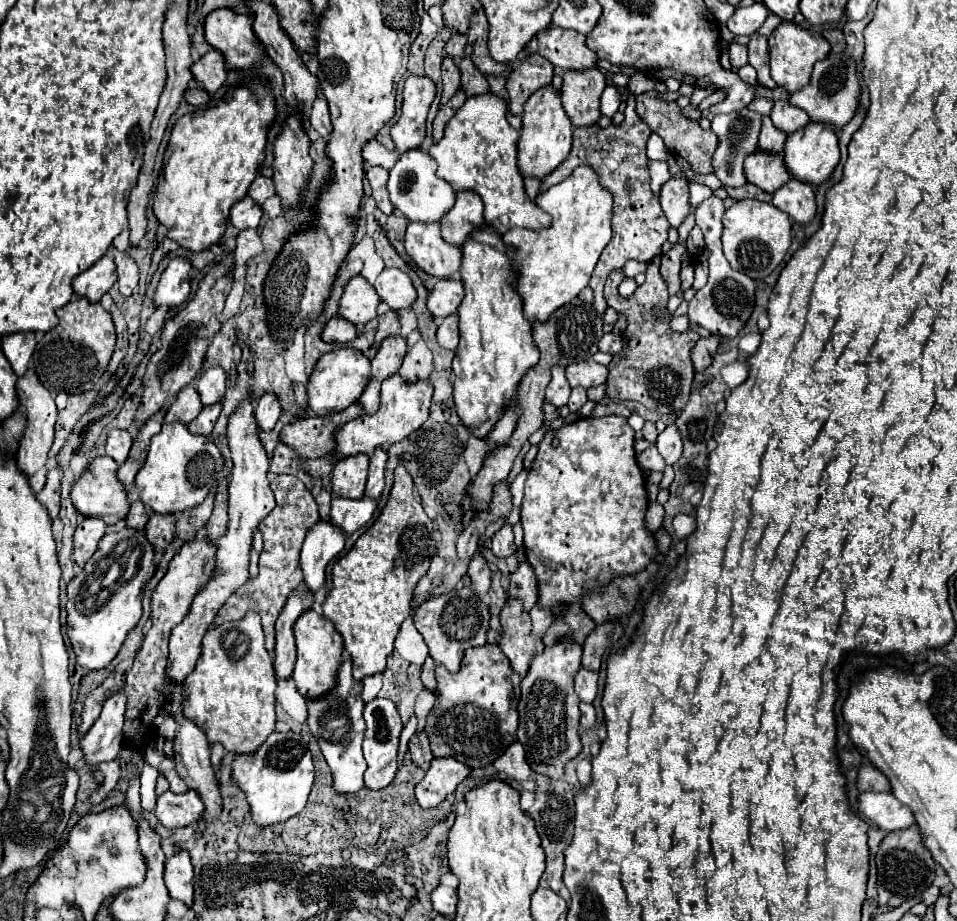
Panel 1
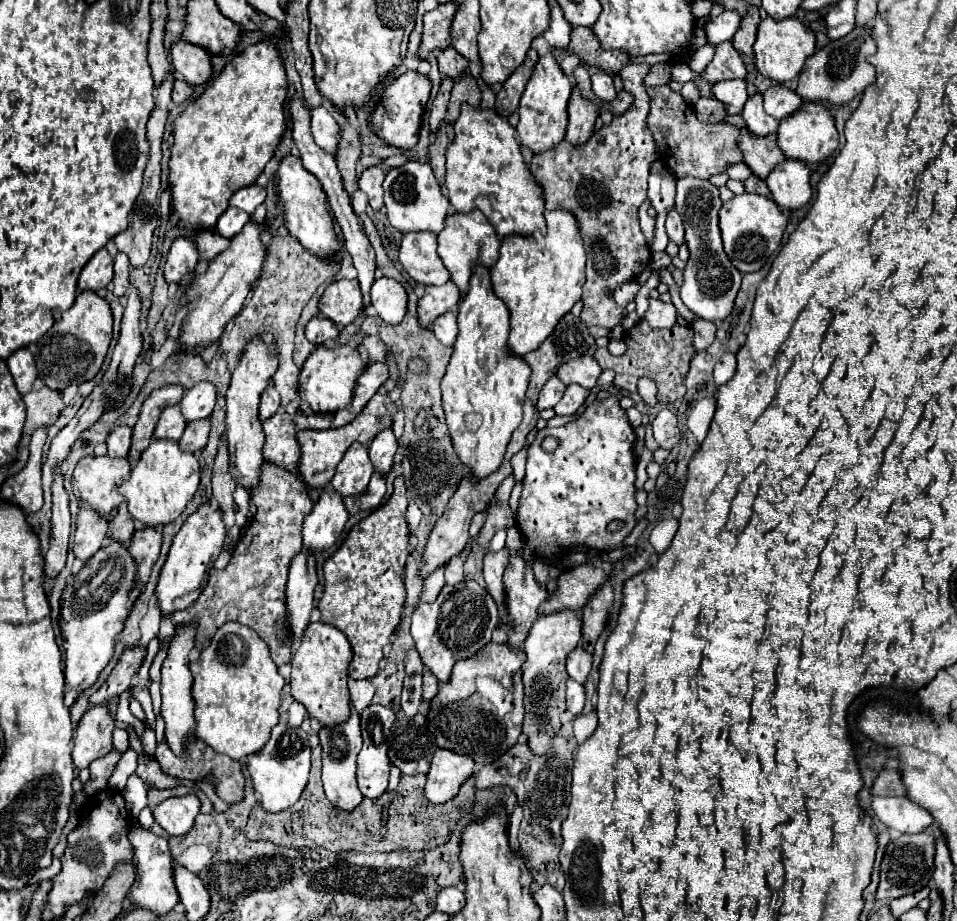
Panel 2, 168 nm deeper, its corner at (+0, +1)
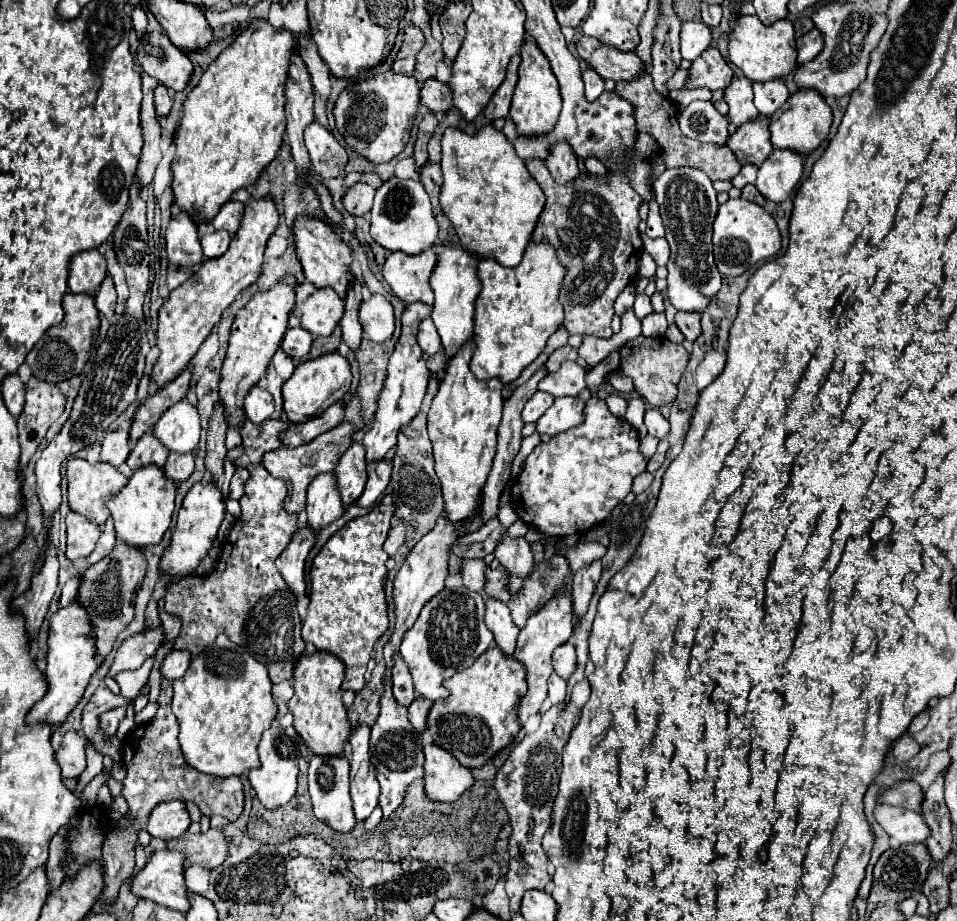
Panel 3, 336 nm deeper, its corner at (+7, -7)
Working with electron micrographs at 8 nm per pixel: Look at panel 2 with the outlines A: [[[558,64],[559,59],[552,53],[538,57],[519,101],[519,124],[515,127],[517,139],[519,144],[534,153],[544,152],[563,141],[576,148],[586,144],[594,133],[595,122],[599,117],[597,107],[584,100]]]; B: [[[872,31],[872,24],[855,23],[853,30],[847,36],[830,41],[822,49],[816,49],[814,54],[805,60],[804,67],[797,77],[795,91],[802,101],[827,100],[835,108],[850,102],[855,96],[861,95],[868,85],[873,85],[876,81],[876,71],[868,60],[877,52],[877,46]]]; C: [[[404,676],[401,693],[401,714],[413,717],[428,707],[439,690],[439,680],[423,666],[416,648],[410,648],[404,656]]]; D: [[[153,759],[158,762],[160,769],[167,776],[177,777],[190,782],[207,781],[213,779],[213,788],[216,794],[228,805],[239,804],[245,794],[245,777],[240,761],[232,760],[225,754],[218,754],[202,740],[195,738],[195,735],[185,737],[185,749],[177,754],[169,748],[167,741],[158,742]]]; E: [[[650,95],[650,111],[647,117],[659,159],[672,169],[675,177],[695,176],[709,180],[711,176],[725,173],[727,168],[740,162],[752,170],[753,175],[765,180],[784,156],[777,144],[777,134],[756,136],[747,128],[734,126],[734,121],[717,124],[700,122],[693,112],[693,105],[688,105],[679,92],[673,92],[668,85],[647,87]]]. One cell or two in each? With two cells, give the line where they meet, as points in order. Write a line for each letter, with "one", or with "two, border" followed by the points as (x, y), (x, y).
A: two, border (574, 88), (571, 90), (567, 104), (564, 140)
B: one
C: two, border (425, 669), (422, 672), (422, 706)
D: one
E: two, border (742, 127), (736, 142), (741, 151), (743, 161)

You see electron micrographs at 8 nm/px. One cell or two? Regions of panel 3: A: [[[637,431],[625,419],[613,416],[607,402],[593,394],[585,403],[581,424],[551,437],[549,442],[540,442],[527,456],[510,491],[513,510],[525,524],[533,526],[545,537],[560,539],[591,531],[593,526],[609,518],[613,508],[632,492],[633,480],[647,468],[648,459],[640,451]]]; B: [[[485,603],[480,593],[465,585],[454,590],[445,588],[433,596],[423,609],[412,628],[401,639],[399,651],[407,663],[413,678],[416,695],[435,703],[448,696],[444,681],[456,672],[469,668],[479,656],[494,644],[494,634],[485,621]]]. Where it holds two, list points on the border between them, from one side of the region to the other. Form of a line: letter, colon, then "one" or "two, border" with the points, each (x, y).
A: one
B: one

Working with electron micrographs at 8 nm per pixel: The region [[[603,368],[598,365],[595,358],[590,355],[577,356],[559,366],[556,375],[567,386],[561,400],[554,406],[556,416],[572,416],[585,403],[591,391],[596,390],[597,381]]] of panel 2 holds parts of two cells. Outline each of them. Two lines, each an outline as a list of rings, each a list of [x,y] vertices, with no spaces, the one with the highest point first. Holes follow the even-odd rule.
[[[585,354],[560,365],[555,376],[566,386],[579,384],[580,387],[593,391],[596,390],[602,370],[593,356]]]
[[[579,384],[567,386],[561,400],[554,406],[556,416],[572,416],[585,403],[591,390]]]

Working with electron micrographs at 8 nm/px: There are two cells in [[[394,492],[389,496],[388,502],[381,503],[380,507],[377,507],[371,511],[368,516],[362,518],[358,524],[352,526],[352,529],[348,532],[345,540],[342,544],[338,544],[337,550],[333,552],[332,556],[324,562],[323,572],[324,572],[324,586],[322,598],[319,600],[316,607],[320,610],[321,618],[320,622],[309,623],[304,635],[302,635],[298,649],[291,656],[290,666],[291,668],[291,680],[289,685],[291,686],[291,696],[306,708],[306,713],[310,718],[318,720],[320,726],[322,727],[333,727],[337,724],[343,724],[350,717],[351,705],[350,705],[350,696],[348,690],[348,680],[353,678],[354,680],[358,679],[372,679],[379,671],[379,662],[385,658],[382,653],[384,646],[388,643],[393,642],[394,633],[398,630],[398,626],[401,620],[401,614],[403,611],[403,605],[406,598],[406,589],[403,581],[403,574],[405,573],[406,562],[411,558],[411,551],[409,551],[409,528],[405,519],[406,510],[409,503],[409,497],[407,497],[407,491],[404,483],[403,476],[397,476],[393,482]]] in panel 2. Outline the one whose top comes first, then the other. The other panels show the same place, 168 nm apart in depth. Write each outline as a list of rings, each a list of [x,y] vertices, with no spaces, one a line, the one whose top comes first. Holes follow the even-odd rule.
[[[397,476],[393,482],[394,492],[388,502],[381,503],[362,518],[358,524],[352,526],[342,544],[324,562],[324,586],[322,598],[316,607],[320,610],[321,622],[343,632],[350,642],[353,658],[349,665],[349,678],[372,679],[379,671],[379,662],[385,658],[382,653],[384,646],[393,642],[394,633],[398,630],[406,598],[406,589],[403,581],[406,562],[411,558],[409,551],[409,528],[405,519],[409,503],[403,476]]]
[[[321,621],[308,624],[298,649],[291,656],[291,696],[302,704],[308,716],[318,720],[322,727],[343,724],[350,717],[352,707],[347,683],[352,658],[353,650],[346,635]]]

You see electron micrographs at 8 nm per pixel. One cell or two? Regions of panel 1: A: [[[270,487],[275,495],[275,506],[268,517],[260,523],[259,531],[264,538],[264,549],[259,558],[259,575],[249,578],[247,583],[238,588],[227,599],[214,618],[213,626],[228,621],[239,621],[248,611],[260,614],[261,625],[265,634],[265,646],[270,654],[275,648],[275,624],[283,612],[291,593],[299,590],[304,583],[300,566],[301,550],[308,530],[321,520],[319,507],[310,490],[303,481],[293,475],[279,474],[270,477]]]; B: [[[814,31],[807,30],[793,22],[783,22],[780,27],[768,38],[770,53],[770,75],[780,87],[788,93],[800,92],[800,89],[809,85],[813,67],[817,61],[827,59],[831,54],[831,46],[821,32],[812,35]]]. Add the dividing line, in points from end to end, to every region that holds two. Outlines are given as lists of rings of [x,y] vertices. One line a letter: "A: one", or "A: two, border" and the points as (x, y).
A: one
B: one

